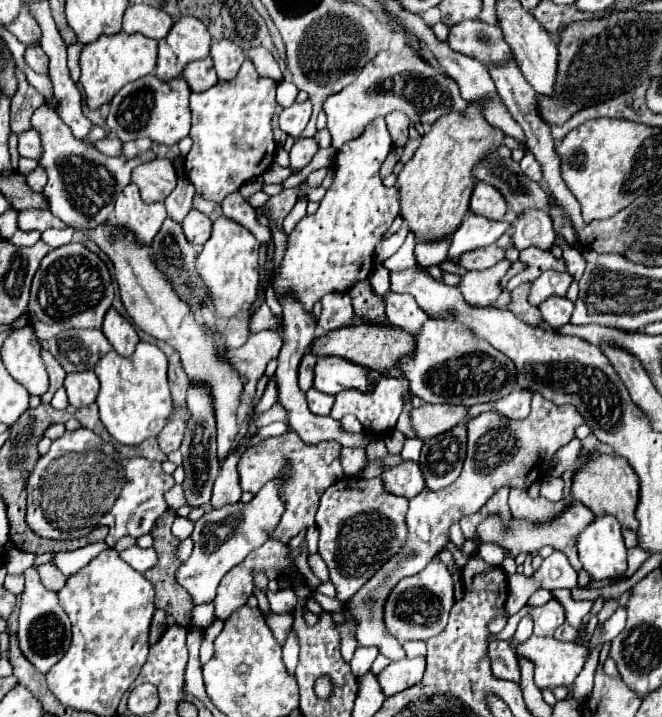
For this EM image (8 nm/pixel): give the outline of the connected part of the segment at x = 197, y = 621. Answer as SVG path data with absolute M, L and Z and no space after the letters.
M208 602L208 604L200 604L200 606L194 608L190 626L196 626L196 628L202 628L202 630L204 630L204 628L208 628L214 620L216 620L216 616L214 616L214 604Z

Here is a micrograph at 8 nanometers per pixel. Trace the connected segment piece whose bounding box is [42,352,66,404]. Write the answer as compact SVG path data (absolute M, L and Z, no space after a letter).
M44 352L42 358L44 358L44 366L46 366L46 370L48 370L48 376L50 376L50 388L48 388L46 394L42 394L42 402L44 402L44 404L50 404L54 392L62 386L66 372L64 372L64 368L58 364L58 360L54 360L54 356L50 356L48 352Z

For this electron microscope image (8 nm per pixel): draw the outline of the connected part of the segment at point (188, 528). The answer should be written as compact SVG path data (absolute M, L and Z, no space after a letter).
M176 516L174 524L172 524L172 534L180 540L186 540L194 530L194 522L188 520L188 518L182 518L182 516Z

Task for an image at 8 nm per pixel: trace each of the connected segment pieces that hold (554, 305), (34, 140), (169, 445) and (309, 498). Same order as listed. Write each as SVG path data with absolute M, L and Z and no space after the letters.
M550 296L538 308L540 308L540 314L546 324L550 324L552 328L560 328L562 324L566 324L570 320L574 304L564 296Z
M26 130L26 132L20 132L18 134L18 152L20 152L20 156L38 160L40 136L38 136L36 130Z
M174 408L172 416L170 416L170 420L166 424L166 428L158 434L158 444L160 444L160 450L164 454L170 454L170 452L174 452L174 450L180 448L186 416L188 416L186 408Z
M282 434L282 436L270 436L258 442L256 446L248 448L240 462L238 462L238 472L240 472L240 486L246 492L256 494L268 480L272 480L284 462L292 464L292 476L284 484L282 496L286 500L286 512L274 530L274 538L282 540L288 544L292 536L298 532L314 526L314 516L318 510L318 500L322 492L338 480L341 480L342 468L339 464L340 450L342 446L338 442L320 442L320 444L306 444L298 434Z

